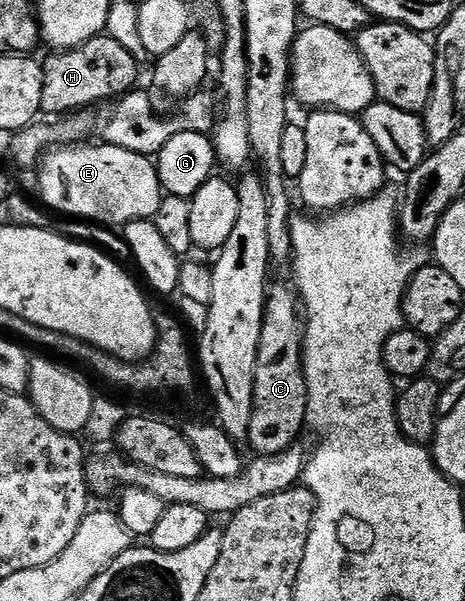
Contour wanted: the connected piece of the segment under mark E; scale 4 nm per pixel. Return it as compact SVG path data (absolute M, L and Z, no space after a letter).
M91 143L55 146L42 157L37 168L38 199L52 213L64 212L99 224L122 226L134 220L154 218L165 195L156 161L150 156L133 154L133 150L121 150L121 146Z

